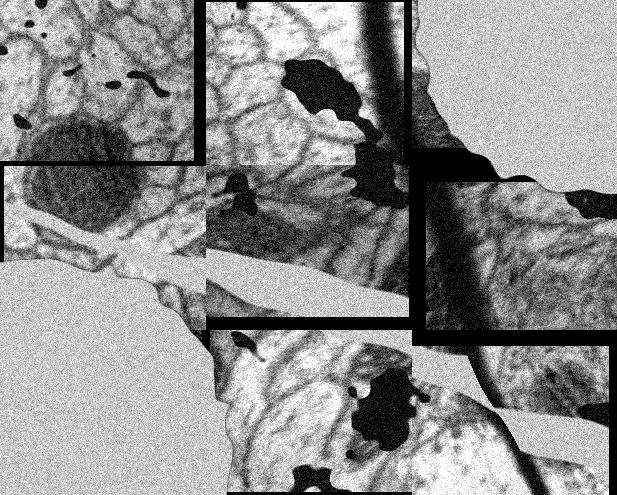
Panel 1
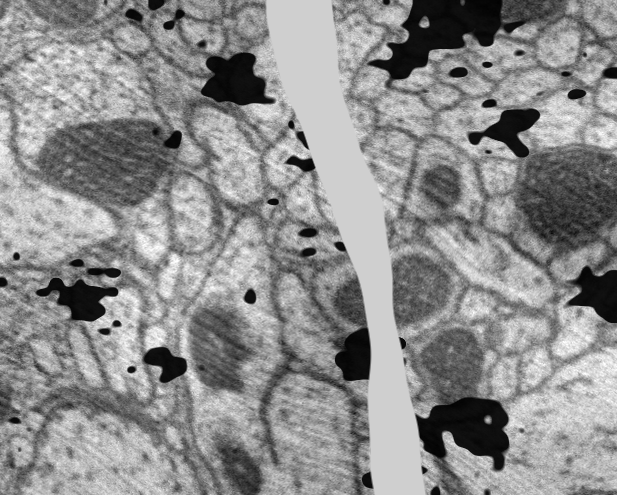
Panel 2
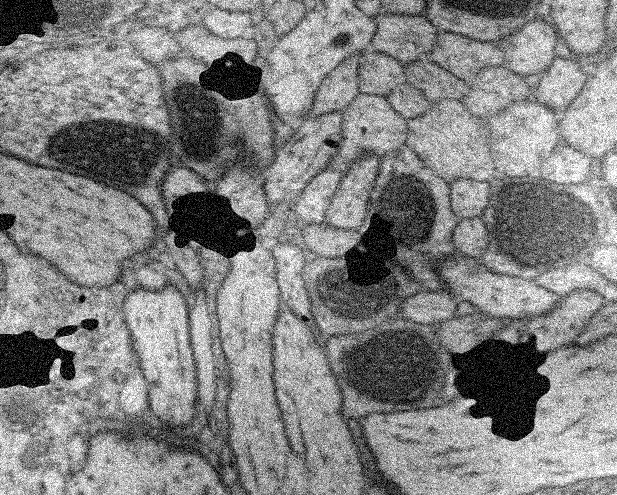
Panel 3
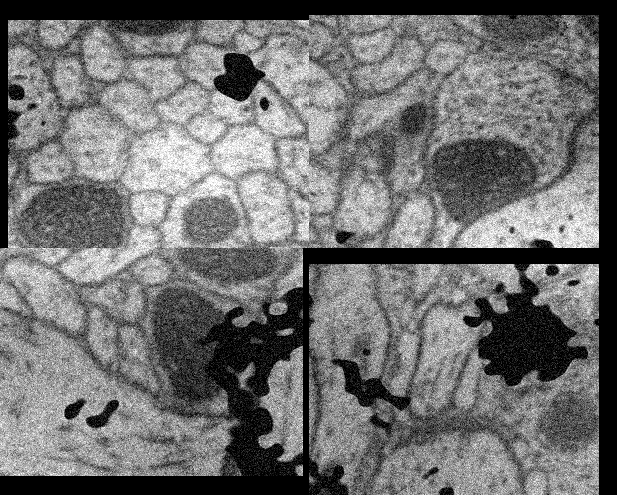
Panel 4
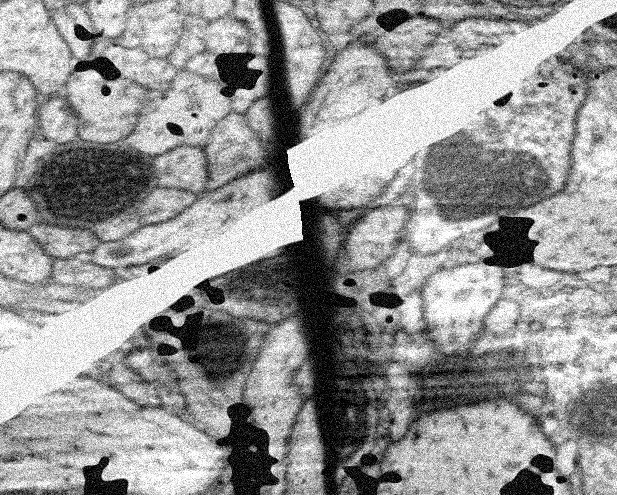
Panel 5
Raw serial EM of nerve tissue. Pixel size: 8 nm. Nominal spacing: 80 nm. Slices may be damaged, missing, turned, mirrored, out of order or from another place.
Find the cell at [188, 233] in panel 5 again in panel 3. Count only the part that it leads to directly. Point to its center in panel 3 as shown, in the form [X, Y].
[506, 296]

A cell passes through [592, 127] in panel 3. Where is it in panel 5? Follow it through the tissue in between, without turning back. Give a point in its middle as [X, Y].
[18, 34]

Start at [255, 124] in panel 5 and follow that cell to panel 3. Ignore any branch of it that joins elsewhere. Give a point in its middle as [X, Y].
[350, 202]

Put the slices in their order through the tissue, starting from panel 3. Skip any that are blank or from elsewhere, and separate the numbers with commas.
3, 4, 2, 1, 5

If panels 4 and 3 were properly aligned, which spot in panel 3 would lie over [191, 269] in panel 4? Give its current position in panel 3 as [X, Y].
[391, 306]

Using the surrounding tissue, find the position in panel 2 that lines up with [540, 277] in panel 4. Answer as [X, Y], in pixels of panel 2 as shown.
[16, 272]

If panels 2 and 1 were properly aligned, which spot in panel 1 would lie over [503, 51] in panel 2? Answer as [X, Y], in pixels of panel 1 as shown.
[160, 4]

